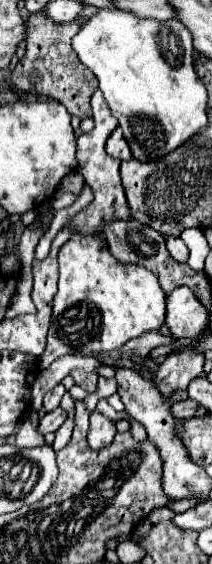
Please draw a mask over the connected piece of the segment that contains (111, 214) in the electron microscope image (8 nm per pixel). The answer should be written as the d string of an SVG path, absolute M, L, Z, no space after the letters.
M96 90L94 96L92 96L92 112L94 112L94 128L92 128L92 132L82 134L78 138L76 158L78 158L80 174L84 176L86 184L90 184L92 190L94 190L94 200L92 200L92 204L88 208L84 208L82 212L78 212L72 218L72 224L76 226L76 230L80 230L84 234L94 234L94 232L102 234L102 222L108 222L108 220L130 220L130 216L128 216L128 204L126 204L124 188L122 188L120 174L118 174L120 162L116 158L108 156L106 150L104 150L106 140L110 138L110 134L114 132L114 128L118 124L116 124L116 118L112 118L112 114L108 112L108 104L106 104L106 100L104 100L100 90Z

